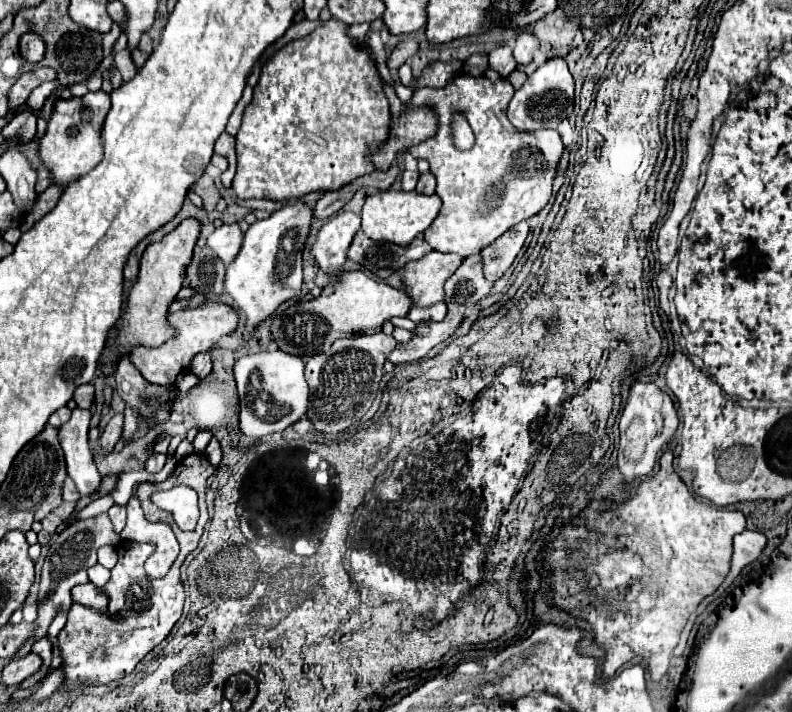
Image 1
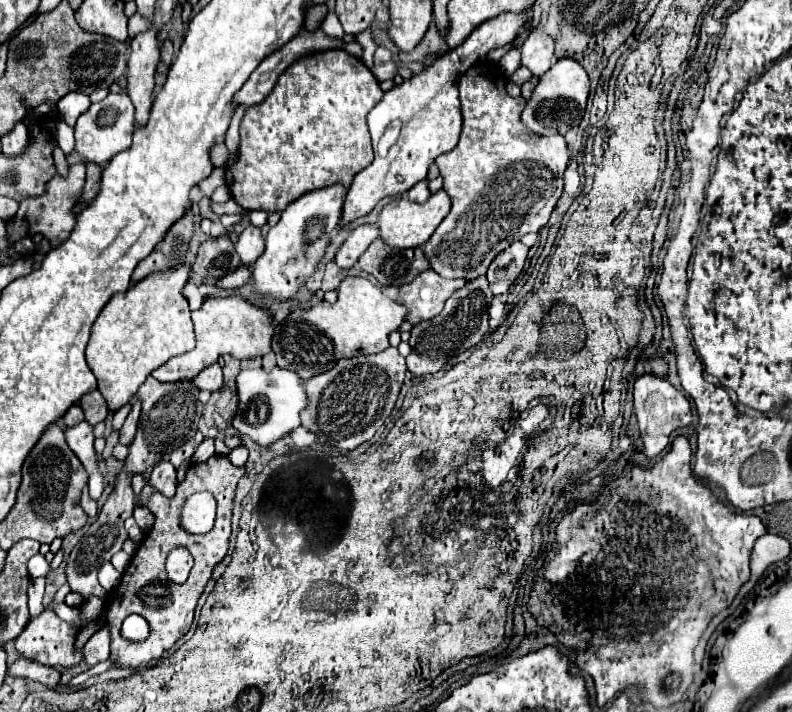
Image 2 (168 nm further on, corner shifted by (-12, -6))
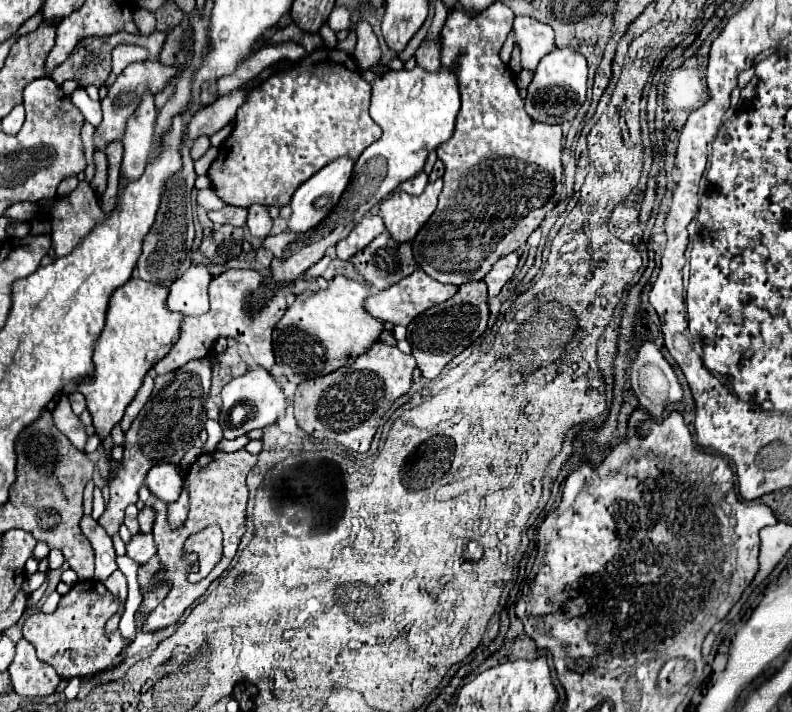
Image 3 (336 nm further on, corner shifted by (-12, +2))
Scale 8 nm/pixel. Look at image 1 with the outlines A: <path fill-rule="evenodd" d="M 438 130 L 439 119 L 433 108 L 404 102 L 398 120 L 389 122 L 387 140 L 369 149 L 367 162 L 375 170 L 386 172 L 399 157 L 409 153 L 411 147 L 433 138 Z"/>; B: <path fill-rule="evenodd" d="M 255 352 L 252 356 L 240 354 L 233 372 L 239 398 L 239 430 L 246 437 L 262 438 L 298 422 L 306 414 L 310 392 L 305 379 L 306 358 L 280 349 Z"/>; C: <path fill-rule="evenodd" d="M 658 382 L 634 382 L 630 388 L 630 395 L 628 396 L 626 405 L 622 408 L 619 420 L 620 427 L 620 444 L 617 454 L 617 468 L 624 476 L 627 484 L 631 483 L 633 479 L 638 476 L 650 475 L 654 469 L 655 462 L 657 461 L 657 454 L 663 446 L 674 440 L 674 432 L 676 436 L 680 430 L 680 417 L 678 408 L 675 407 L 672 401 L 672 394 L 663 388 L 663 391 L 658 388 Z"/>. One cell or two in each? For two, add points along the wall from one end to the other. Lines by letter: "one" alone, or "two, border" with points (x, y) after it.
A: one
B: one
C: one

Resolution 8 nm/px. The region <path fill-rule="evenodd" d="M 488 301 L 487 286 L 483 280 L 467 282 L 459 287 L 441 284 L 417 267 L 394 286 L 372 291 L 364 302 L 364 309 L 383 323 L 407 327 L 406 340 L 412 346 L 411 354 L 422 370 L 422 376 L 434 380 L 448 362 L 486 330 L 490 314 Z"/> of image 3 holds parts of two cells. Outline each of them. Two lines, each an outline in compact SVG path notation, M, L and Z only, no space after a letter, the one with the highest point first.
M417 267L410 276L406 276L394 286L390 286L386 290L372 291L370 297L366 298L364 302L364 309L370 313L370 316L381 320L383 323L408 327L408 324L416 316L422 315L422 312L436 306L436 304L442 304L445 300L449 300L451 296L456 294L457 290L457 286L441 284L434 278L430 278L420 267Z
M483 280L467 282L460 285L449 300L428 308L408 324L406 340L412 346L411 354L416 359L419 370L422 370L424 379L438 378L444 366L486 330L490 314L488 301L487 286Z

